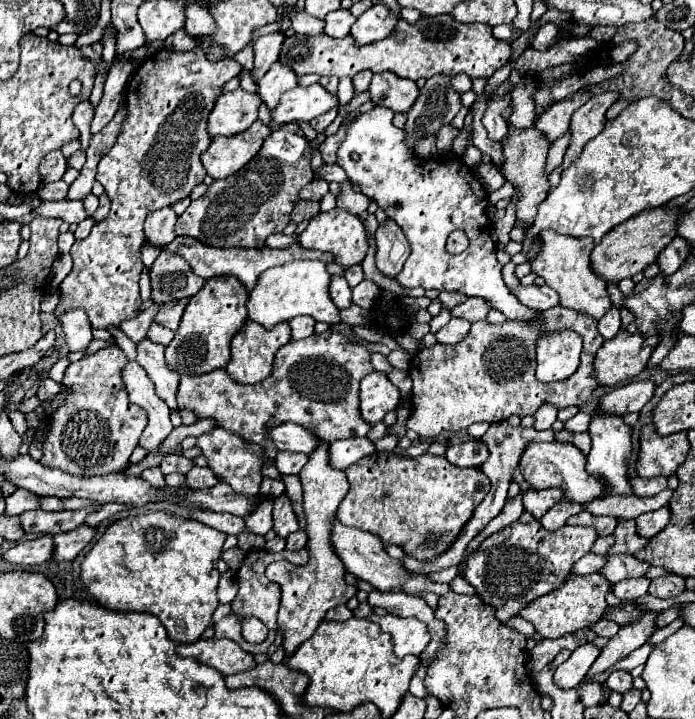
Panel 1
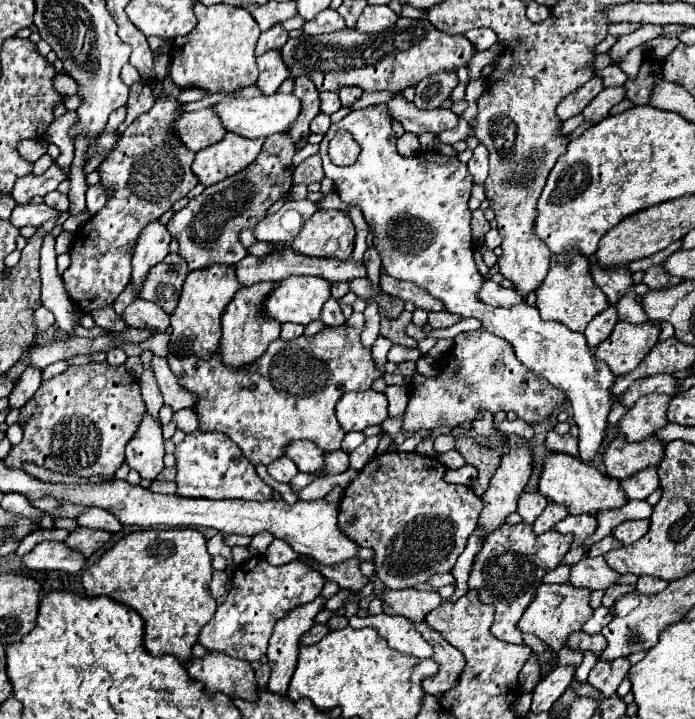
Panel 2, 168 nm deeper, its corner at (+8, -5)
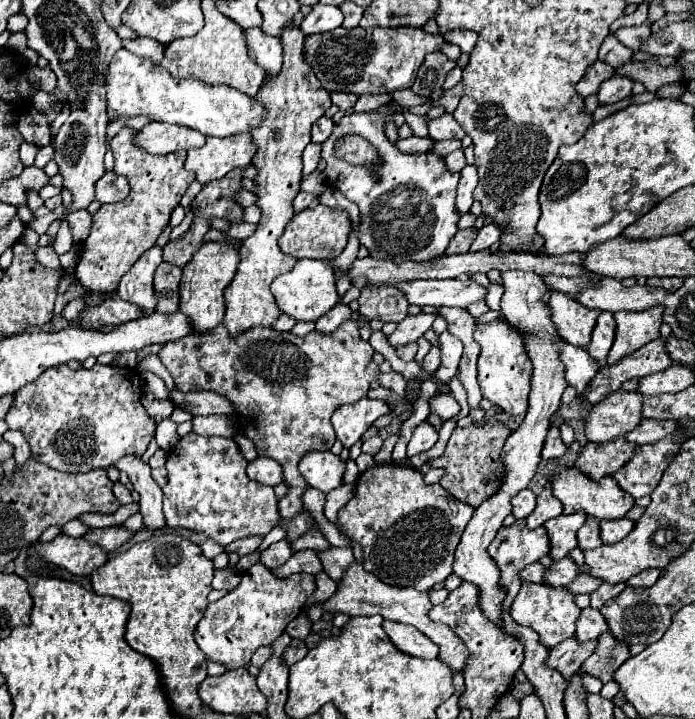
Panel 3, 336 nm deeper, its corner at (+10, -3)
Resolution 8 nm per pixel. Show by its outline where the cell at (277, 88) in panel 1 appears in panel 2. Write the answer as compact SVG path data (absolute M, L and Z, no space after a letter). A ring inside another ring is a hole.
M269 51L257 57L257 65L259 65L257 87L263 91L263 95L277 93L281 83L289 77L289 71L283 67L283 61L279 59L279 51Z

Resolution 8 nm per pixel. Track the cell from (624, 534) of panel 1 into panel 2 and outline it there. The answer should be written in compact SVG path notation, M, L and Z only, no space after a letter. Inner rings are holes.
M609 535L609 537L601 539L599 543L595 543L595 545L589 549L589 555L599 557L599 555L605 555L607 551L611 551L611 549L619 549L619 547L623 547L623 543L619 543L613 535Z

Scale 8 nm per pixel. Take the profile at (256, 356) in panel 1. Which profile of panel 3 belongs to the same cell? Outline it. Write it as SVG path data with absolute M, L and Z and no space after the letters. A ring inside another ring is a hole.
M291 21L283 27L283 33L279 37L283 43L283 67L275 77L269 79L265 77L259 93L255 95L255 101L267 111L265 119L251 131L251 137L259 147L251 165L257 169L253 181L255 181L257 207L261 209L261 219L257 223L255 233L241 241L241 249L239 249L241 261L233 281L225 289L227 311L225 311L223 325L229 329L233 337L243 333L245 329L251 329L253 325L265 325L265 327L273 325L273 321L279 317L279 309L269 291L269 285L275 277L291 271L293 265L297 263L297 259L281 253L277 239L281 237L283 229L295 215L293 199L299 193L299 183L303 177L301 153L311 143L311 127L331 107L329 91L323 89L313 69L305 63L303 57L305 37L307 35Z

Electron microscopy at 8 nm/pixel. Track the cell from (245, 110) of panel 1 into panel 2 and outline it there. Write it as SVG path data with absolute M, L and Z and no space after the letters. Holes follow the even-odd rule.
M215 107L185 113L179 119L179 123L175 125L175 131L181 137L181 141L185 143L185 147L191 151L201 151L201 149L217 143L219 139L223 139L223 135L227 133L223 129L223 123L221 123Z

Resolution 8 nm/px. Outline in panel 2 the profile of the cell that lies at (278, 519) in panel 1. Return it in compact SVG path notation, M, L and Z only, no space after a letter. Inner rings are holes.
M269 531L257 533L257 535L253 537L251 545L249 545L249 551L251 551L253 555L265 555L265 551L267 551L267 547L273 543L273 539L275 539L275 535L271 535Z

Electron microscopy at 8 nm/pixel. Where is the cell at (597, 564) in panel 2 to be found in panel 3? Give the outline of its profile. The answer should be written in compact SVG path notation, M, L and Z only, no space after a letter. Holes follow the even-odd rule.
M563 557L561 561L555 561L543 575L543 583L551 587L567 587L575 577L579 577L579 571L575 563L569 557Z

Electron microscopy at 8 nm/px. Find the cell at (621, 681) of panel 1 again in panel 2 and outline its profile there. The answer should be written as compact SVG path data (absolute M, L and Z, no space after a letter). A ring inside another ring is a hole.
M599 659L595 663L595 667L591 669L587 683L593 685L595 689L599 689L605 697L613 697L613 695L617 695L617 687L621 685L621 681L629 673L629 669L631 669L629 659L615 659L615 661Z

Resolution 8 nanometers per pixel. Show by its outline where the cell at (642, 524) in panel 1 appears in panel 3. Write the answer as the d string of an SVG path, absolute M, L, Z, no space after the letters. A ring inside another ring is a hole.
M613 519L613 521L601 521L601 541L603 543L617 543L633 529L633 521L629 519Z

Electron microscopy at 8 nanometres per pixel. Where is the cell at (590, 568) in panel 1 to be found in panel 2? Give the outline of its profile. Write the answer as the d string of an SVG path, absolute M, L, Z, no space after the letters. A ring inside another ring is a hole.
M561 563L559 567L555 567L553 571L549 571L549 573L543 577L543 583L567 583L569 577L571 577L571 565Z

